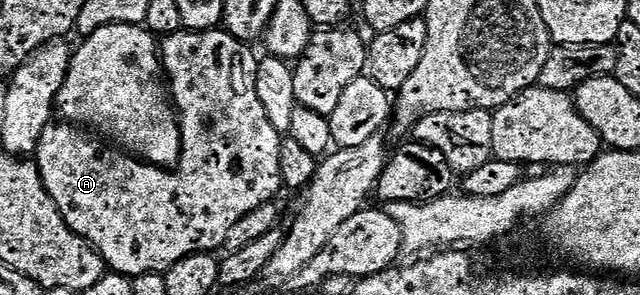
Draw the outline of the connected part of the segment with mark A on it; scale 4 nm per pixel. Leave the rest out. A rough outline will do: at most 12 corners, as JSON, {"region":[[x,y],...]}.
{"region":[[163,37],[180,163],[53,122],[34,153],[113,273],[215,253],[284,182],[260,60]]}

